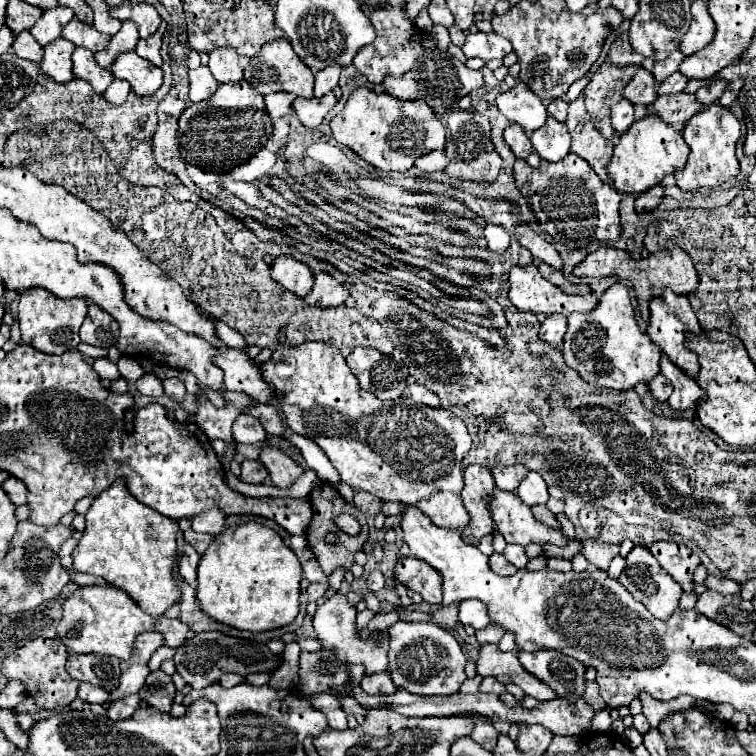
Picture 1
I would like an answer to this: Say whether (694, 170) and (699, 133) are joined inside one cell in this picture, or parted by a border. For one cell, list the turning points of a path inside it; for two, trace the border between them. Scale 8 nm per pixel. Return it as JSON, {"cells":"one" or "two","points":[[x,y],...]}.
{"cells":"one","points":[[697,149]]}

